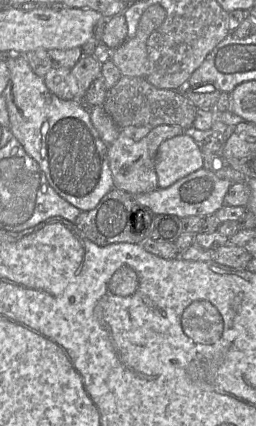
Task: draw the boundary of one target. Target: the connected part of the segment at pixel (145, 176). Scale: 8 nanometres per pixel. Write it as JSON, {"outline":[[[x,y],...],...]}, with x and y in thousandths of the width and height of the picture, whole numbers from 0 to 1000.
{"outline":[[[621,293],[547,329],[520,329],[469,312],[453,329],[422,343],[422,390],[445,425],[445,439],[516,458],[594,451],[617,444],[605,397],[605,371],[625,338],[672,322],[719,315],[695,293]]]}

